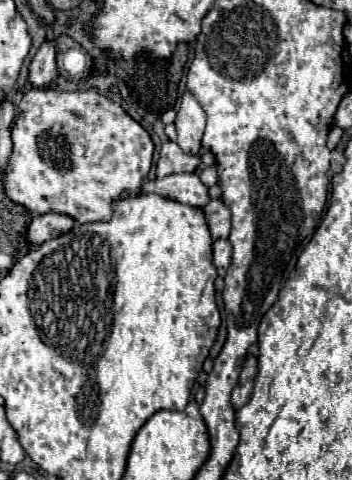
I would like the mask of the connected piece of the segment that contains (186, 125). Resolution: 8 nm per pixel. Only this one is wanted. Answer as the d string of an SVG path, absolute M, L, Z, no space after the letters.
M185 92L181 108L177 112L177 144L183 152L197 156L201 152L201 138L205 130L205 114L199 102L195 102L193 94Z

